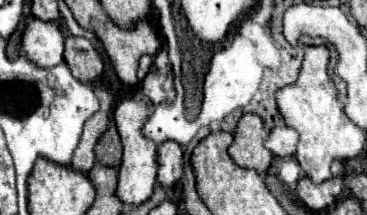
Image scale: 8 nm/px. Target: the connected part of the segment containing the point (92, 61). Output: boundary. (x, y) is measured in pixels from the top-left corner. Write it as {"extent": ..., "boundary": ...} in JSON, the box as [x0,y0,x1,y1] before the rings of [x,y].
{"extent":[64,36,104,84],"boundary":[[[68,36],[64,44],[64,62],[74,78],[82,84],[92,84],[100,78],[104,64],[90,40],[82,36]]]}

